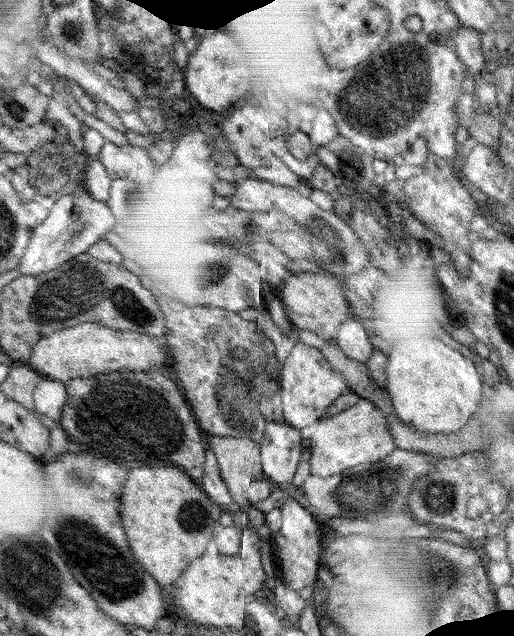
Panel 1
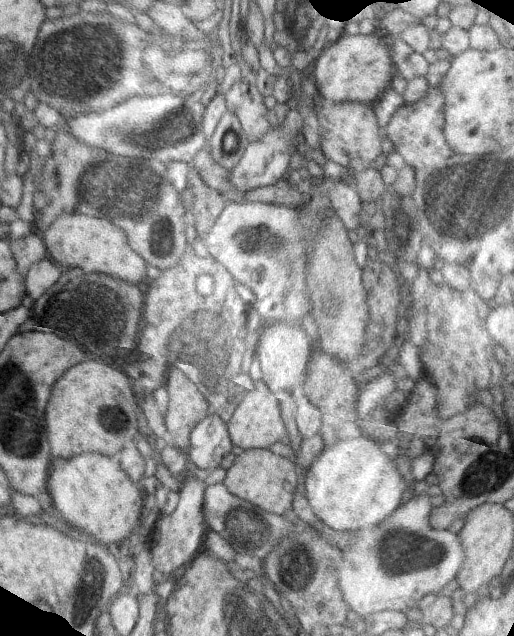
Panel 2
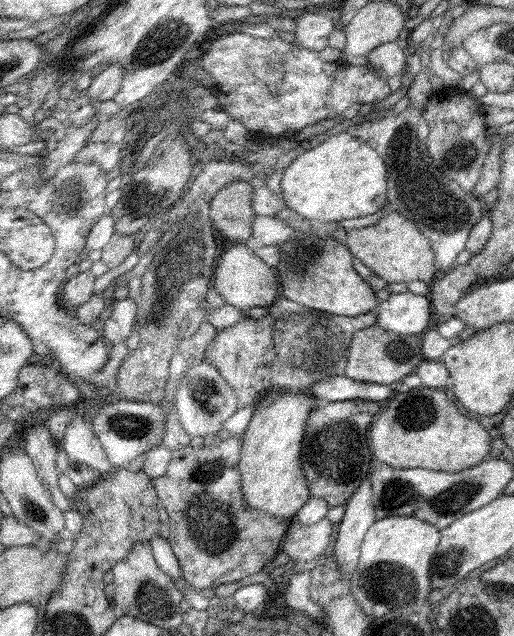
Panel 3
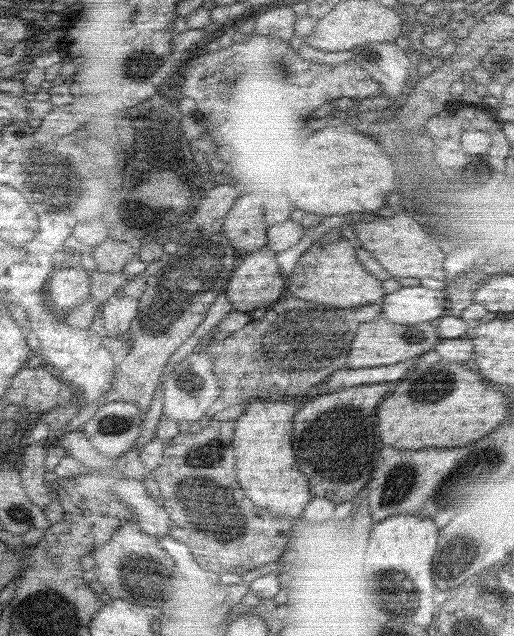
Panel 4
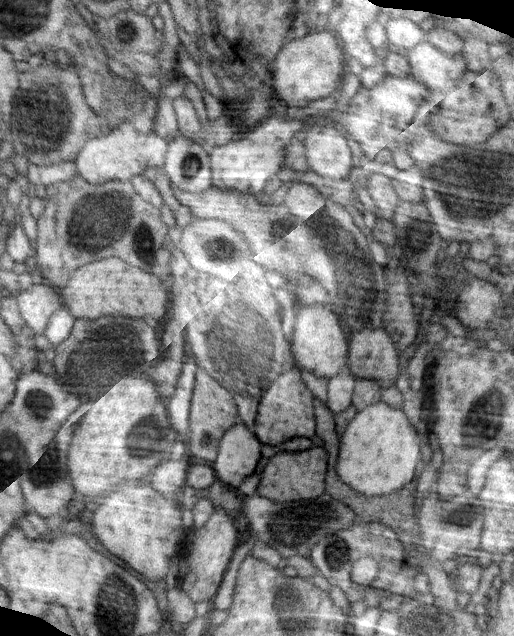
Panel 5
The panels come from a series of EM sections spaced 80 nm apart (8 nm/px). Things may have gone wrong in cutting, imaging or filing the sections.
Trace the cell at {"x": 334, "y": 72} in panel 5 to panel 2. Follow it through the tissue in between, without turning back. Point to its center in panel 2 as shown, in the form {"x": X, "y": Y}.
{"x": 353, "y": 69}

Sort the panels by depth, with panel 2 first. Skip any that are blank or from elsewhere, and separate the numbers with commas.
2, 1, 5, 4, 3

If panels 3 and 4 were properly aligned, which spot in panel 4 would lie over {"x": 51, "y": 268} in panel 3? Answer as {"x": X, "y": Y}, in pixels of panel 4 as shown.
{"x": 43, "y": 251}

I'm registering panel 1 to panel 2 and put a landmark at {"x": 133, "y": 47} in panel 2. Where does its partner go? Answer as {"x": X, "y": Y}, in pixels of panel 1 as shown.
{"x": 8, "y": 185}

